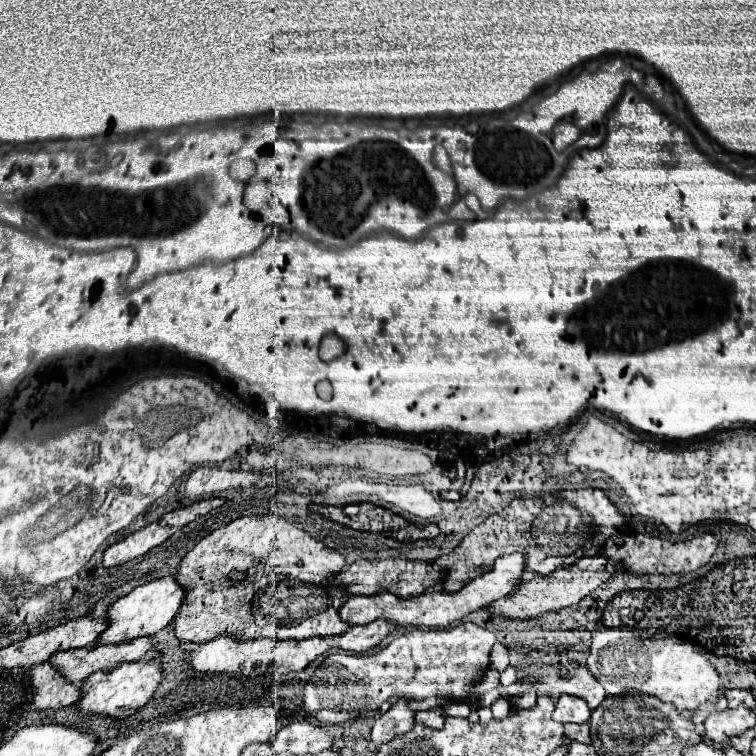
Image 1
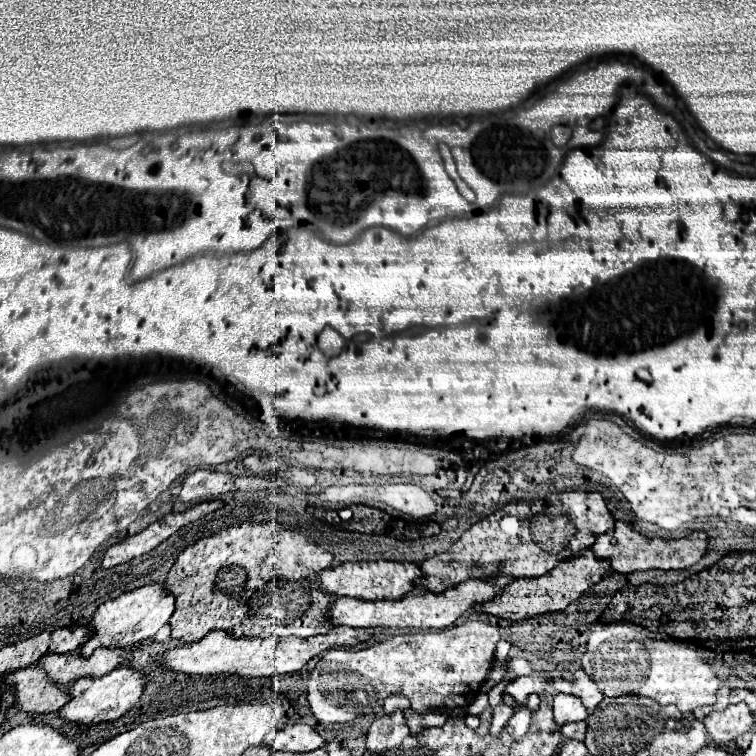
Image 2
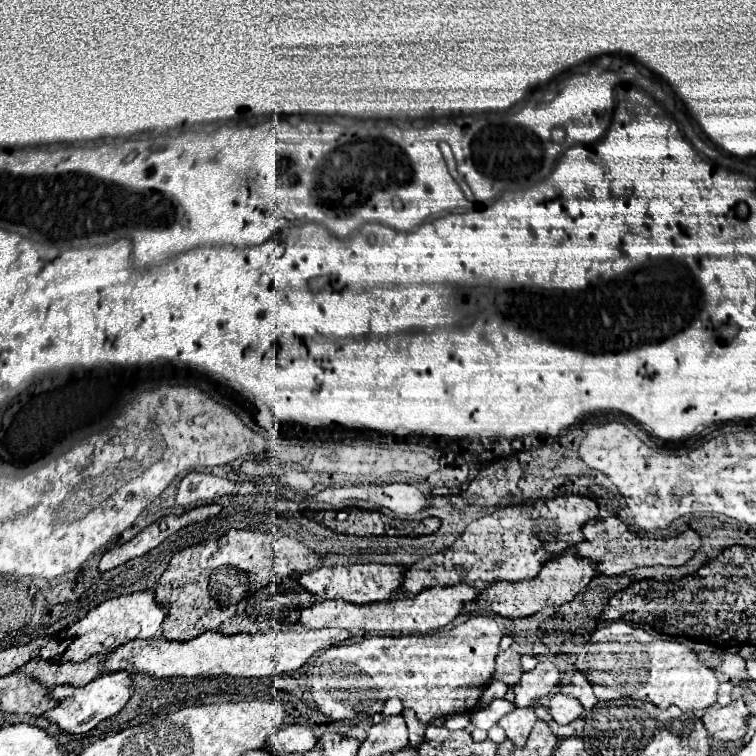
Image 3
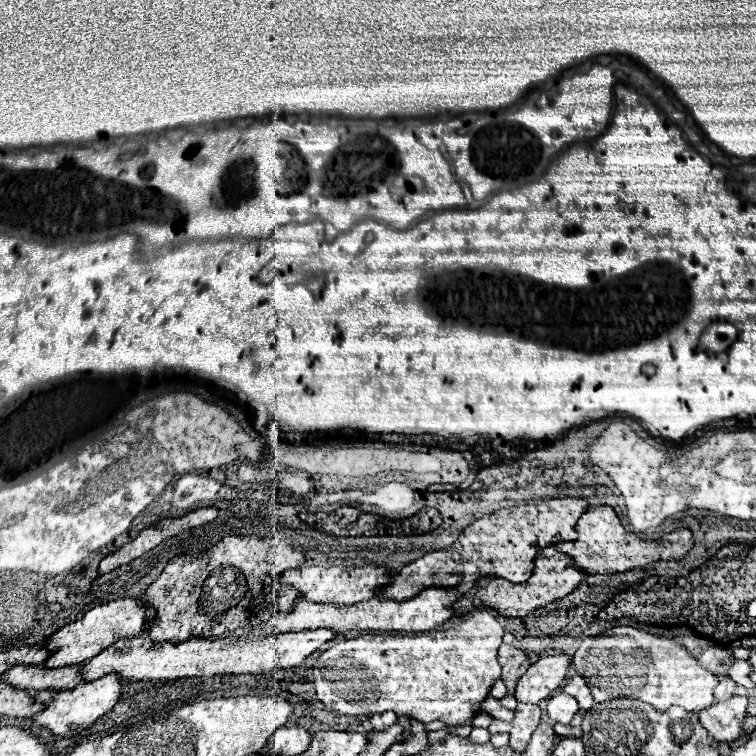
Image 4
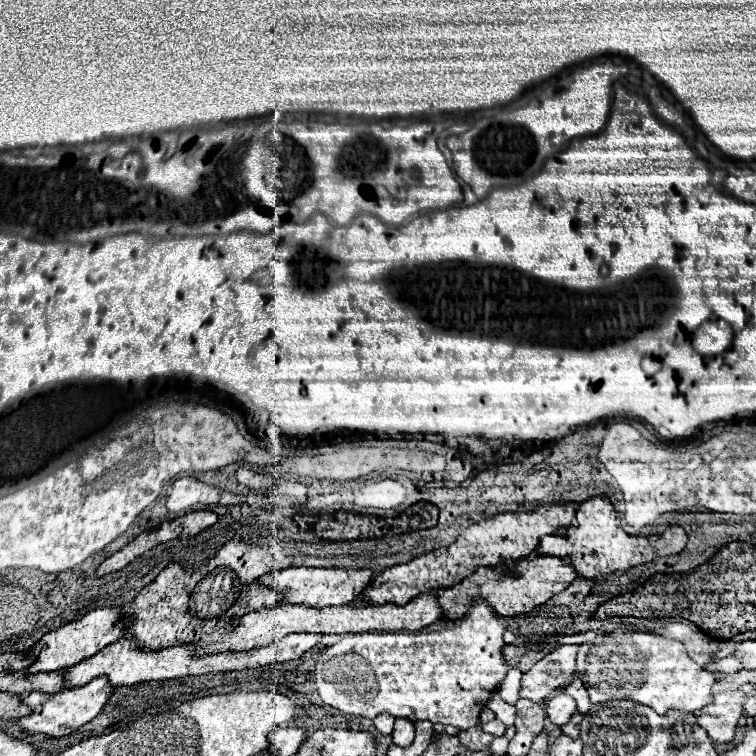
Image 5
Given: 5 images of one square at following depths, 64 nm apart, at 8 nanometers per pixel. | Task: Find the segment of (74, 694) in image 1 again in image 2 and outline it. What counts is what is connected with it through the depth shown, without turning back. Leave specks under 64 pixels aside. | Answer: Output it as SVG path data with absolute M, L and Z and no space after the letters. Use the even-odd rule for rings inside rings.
M24 668L8 674L4 682L10 684L14 692L16 708L22 712L32 714L44 714L44 712L56 712L68 702L68 694L62 686L52 684L46 680L46 674L42 668Z

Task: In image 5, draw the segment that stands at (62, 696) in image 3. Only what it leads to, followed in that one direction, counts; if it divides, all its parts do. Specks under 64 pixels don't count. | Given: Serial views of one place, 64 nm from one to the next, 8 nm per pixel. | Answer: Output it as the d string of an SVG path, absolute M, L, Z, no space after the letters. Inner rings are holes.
M94 678L88 684L80 686L80 688L70 688L70 690L62 690L56 694L28 694L24 696L22 704L26 704L32 712L24 718L18 718L18 726L24 734L44 734L44 736L66 736L74 730L78 730L80 726L84 726L86 722L90 722L106 704L106 700L112 694L112 686L108 684L108 680L102 678Z

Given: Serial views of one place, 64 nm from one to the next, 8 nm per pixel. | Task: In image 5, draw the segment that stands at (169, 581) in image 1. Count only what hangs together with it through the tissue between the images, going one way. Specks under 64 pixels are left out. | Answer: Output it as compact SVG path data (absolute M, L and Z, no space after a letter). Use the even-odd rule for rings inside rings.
M96 608L88 614L84 614L80 620L64 624L62 628L48 632L46 636L42 636L28 652L28 658L34 656L34 664L30 664L30 668L26 668L26 672L34 674L34 672L54 672L54 670L66 670L74 664L78 664L80 660L86 660L88 656L94 656L98 650L102 650L104 646L108 646L110 642L122 638L126 634L126 618L122 618L120 608Z

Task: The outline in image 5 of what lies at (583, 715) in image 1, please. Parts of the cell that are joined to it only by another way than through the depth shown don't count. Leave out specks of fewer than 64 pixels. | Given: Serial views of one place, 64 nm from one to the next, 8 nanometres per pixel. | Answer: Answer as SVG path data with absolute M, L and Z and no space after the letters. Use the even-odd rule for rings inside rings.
M558 694L558 696L550 698L546 704L546 714L548 714L550 722L556 726L568 724L574 712L576 712L576 702L568 694Z

